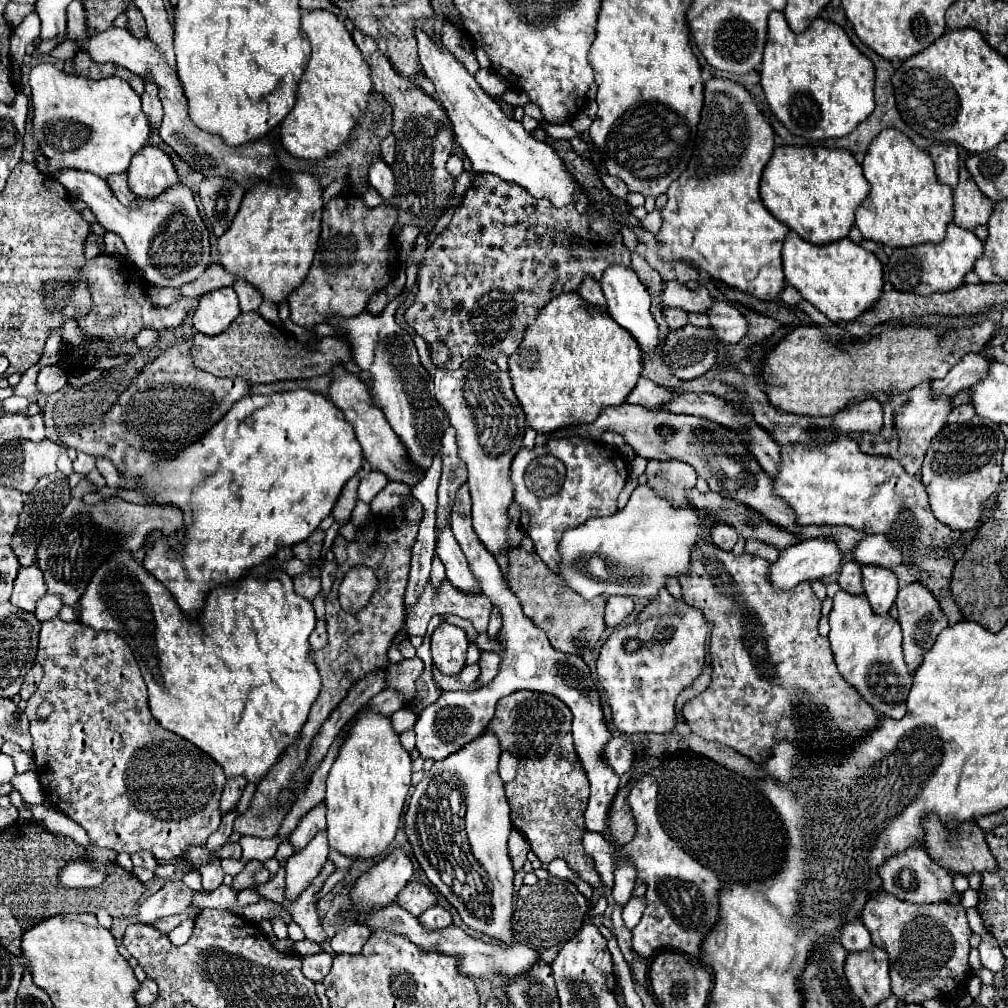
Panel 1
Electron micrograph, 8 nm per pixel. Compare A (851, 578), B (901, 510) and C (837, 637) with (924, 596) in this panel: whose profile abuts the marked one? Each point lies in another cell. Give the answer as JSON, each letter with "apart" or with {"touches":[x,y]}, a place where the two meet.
{"A":"apart","B":{"touches":[929,589]},"C":{"touches":[902,649]}}

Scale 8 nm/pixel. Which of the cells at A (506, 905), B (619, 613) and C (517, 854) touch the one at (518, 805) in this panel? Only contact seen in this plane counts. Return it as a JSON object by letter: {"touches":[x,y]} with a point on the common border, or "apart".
{"A":{"touches":[508,803]},"B":"apart","C":{"touches":[523,835]}}

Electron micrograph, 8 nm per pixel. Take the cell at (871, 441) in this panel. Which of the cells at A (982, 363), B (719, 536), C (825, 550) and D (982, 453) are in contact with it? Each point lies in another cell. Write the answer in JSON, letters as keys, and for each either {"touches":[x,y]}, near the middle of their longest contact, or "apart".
{"A":{"touches":[937,394]},"B":"apart","C":"apart","D":{"touches":[928,447]}}

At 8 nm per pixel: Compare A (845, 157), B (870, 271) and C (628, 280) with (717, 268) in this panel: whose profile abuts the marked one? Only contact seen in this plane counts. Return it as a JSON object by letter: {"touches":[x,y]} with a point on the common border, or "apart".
{"A":{"touches":[762,199]},"B":{"touches":[781,258]},"C":"apart"}

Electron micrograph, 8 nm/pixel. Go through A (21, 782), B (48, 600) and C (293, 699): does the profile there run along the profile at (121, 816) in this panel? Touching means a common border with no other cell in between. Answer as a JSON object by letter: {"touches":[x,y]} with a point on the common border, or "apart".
{"A":{"touches":[41,785]},"B":{"touches":[49,619]},"C":{"touches":[147,697]}}

